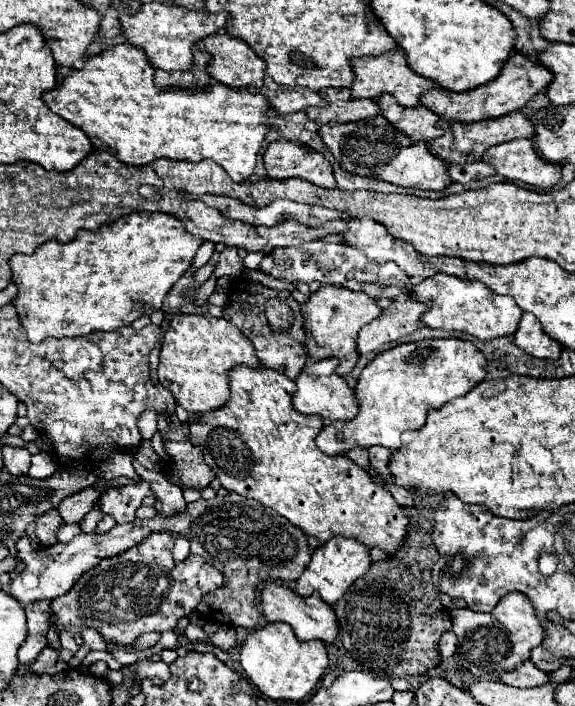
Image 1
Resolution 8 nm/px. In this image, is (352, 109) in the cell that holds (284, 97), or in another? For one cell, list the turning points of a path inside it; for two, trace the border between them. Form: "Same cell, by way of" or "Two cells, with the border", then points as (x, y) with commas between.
Two cells, with the border (305, 111), (307, 110), (307, 108), (325, 107), (326, 105), (328, 105), (328, 102), (324, 98), (321, 98), (319, 92)

